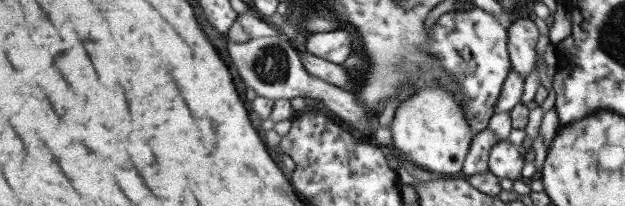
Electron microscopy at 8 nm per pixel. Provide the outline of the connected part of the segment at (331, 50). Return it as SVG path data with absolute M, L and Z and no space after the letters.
M343 28L311 33L310 37L305 40L305 48L313 56L340 65L345 58L349 58L355 42L357 42L355 30Z

